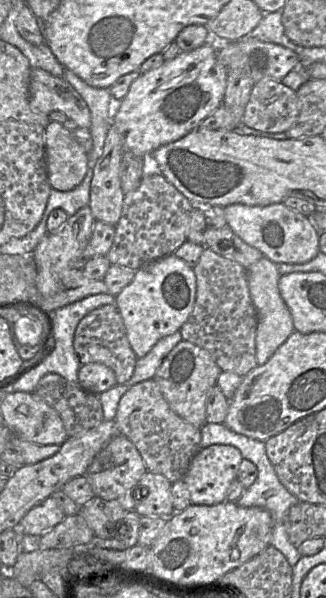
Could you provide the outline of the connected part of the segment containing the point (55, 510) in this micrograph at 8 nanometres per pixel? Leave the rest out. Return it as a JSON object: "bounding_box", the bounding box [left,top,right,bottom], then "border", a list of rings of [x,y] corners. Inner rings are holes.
{"bounding_box":[20,496,66,536],"border":[[[49,496],[31,508],[21,519],[20,524],[28,535],[41,536],[55,527],[65,517],[66,515],[59,507],[56,499]]]}

